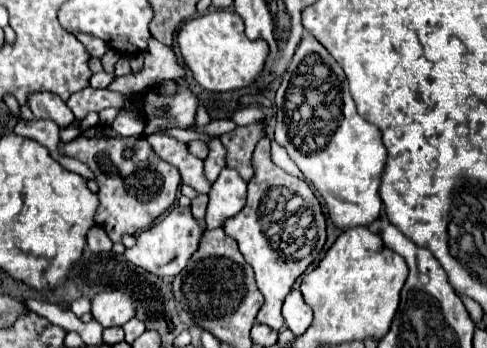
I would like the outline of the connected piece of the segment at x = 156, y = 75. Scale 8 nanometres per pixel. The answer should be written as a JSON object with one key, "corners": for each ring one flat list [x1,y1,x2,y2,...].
{"corners":[[150,38,143,54,144,68,138,74,116,77,116,80,110,84,112,90,120,94,132,94,132,92,144,92,162,80,182,82,186,70,176,62,172,48,164,46,156,38]]}

